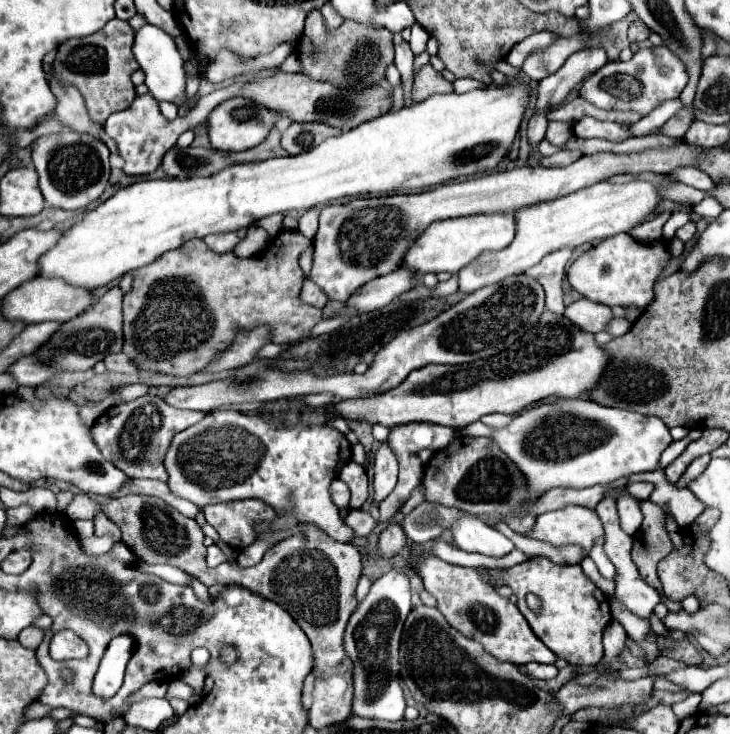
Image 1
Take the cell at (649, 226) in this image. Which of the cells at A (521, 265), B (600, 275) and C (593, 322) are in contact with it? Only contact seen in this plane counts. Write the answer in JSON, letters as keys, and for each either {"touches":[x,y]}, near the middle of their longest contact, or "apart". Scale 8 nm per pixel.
{"A":{"touches":[641,221]},"B":{"touches":[642,241]},"C":"apart"}

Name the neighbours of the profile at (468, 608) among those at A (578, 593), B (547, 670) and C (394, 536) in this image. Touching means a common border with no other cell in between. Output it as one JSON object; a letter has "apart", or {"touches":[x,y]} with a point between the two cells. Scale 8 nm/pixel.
{"A":{"touches":[535,633]},"B":{"touches":[539,663]},"C":"apart"}

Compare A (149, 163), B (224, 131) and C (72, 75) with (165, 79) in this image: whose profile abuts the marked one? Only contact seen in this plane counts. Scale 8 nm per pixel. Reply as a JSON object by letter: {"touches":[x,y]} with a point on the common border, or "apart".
{"A":{"touches":[152,96]},"B":"apart","C":{"touches":[132,52]}}

